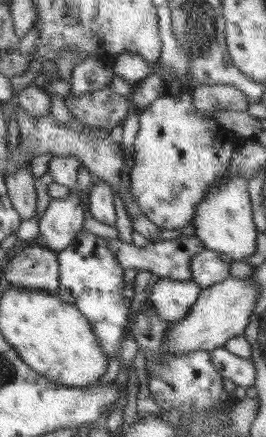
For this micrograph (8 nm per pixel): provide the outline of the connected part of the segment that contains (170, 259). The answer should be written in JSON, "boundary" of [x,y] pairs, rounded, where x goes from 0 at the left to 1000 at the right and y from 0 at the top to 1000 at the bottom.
{"boundary":[[[737,538],[643,549],[590,549],[579,556],[530,556],[526,551],[511,556],[470,556],[444,545],[414,547],[406,568],[425,574],[447,604],[466,616],[515,613],[519,618],[556,618],[605,636],[620,634],[624,638],[677,643],[718,641],[714,609],[722,586],[771,570],[767,558]]]}

